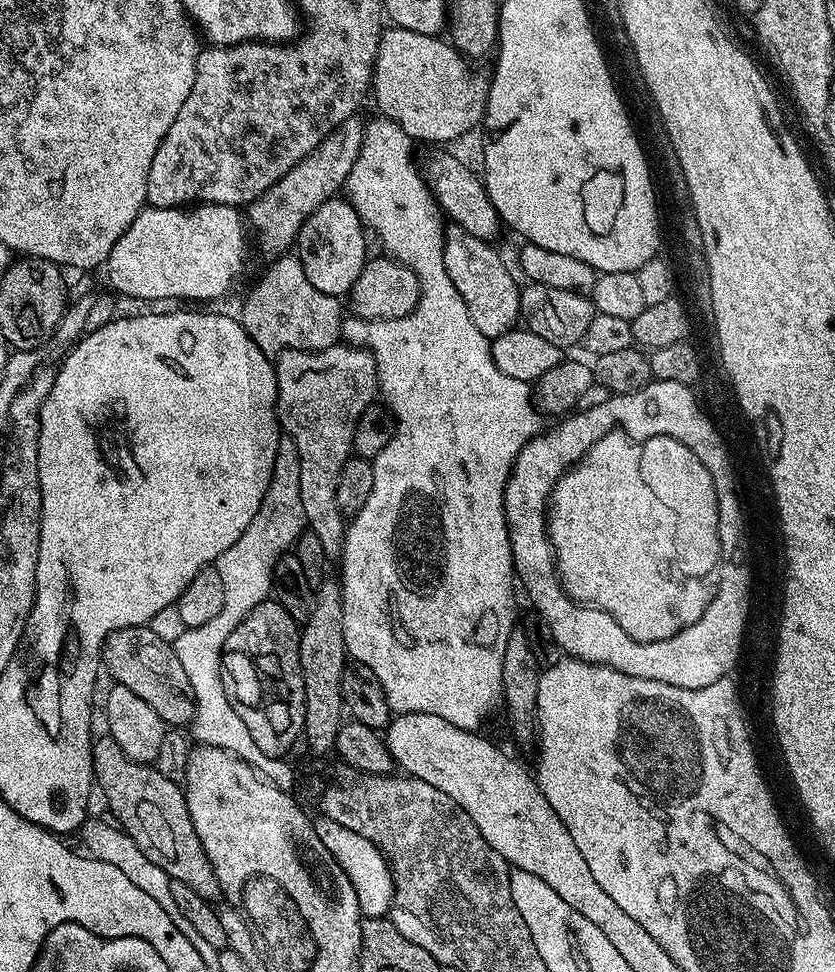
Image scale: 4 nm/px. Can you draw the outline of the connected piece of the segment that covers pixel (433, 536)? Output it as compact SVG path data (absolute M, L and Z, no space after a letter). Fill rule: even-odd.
M375 118L368 120L364 125L364 141L362 150L358 154L358 160L348 175L346 185L346 199L352 209L360 216L360 223L369 233L372 232L380 239L380 244L385 248L391 259L398 260L408 268L414 269L417 278L420 279L420 297L414 306L414 310L405 316L399 316L396 320L362 320L348 318L348 321L340 328L340 304L337 297L330 294L322 294L311 284L310 278L306 278L306 270L302 270L302 262L299 255L285 254L275 257L272 264L260 276L260 281L248 292L244 305L238 311L240 325L250 334L250 338L263 352L279 354L288 348L297 348L307 352L317 352L323 348L337 343L343 337L354 348L367 348L369 354L376 363L376 378L378 392L389 412L396 418L396 433L390 438L390 442L372 461L374 470L374 490L370 490L368 507L358 517L360 523L360 557L356 560L356 592L345 591L342 598L342 634L344 635L344 651L355 663L362 666L370 666L374 670L378 682L382 682L382 690L386 690L388 705L393 713L421 712L422 714L438 714L438 718L446 718L459 728L469 730L479 729L480 723L488 716L492 707L497 707L502 696L502 658L506 654L506 642L510 638L516 620L516 596L512 593L514 588L514 569L512 567L512 547L510 546L510 534L508 523L504 513L504 487L508 485L508 475L512 473L512 467L516 465L518 454L526 442L539 436L542 431L541 413L534 403L534 392L529 381L510 378L494 366L492 346L489 337L480 333L478 326L470 322L470 314L466 310L466 302L462 302L462 294L454 282L450 282L450 274L446 274L446 262L444 261L444 229L445 217L442 215L440 205L436 203L429 185L426 183L418 164L412 161L412 147L414 141L411 136L402 130L393 120L387 118Z

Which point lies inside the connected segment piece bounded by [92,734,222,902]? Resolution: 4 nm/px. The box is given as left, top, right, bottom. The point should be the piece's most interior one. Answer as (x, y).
(151, 808)

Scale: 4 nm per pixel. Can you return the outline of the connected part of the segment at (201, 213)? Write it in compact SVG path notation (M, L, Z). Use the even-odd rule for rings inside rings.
M201 204L179 208L145 206L114 242L106 261L108 280L132 300L220 300L236 284L248 260L250 236L239 207L231 204Z

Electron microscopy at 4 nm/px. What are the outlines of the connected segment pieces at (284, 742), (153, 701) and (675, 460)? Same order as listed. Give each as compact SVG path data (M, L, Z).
M275 599L263 600L226 638L224 655L222 657L222 671L230 685L232 705L246 722L246 730L250 730L250 738L254 738L254 746L262 750L267 756L283 757L284 752L292 748L292 743L301 739L304 731L304 675L300 665L300 628L296 620L286 614L284 607L276 603Z
M147 626L138 628L124 628L120 632L112 632L104 640L104 650L102 653L102 668L105 673L109 672L115 683L126 686L126 690L134 690L158 718L162 718L165 725L184 726L191 725L196 719L196 703L194 702L194 690L190 690L190 682L186 679L186 670L182 670L182 662L178 662L178 654L173 645L166 643L154 630Z
M655 435L654 438L650 438L650 439L645 440L641 443L640 458L639 458L639 470L640 470L640 473L642 474L643 481L646 482L646 486L650 487L650 490L652 490L654 492L654 494L656 494L659 499L661 499L662 504L672 511L672 515L674 517L673 524L675 526L675 536L674 536L675 546L673 548L673 557L675 558L674 566L675 566L675 569L677 570L677 573L679 575L686 577L687 579L703 579L703 578L708 577L707 575L710 572L712 574L717 569L717 566L719 565L720 554L721 554L721 552L720 552L720 539L718 538L718 526L717 526L717 524L718 524L717 492L714 490L714 482L713 482L713 479L710 477L709 470L706 468L706 466L703 466L702 462L699 461L698 456L696 454L694 454L694 452L692 450L690 450L690 448L688 446L682 445L682 442L678 442L677 439L670 438L669 435Z

